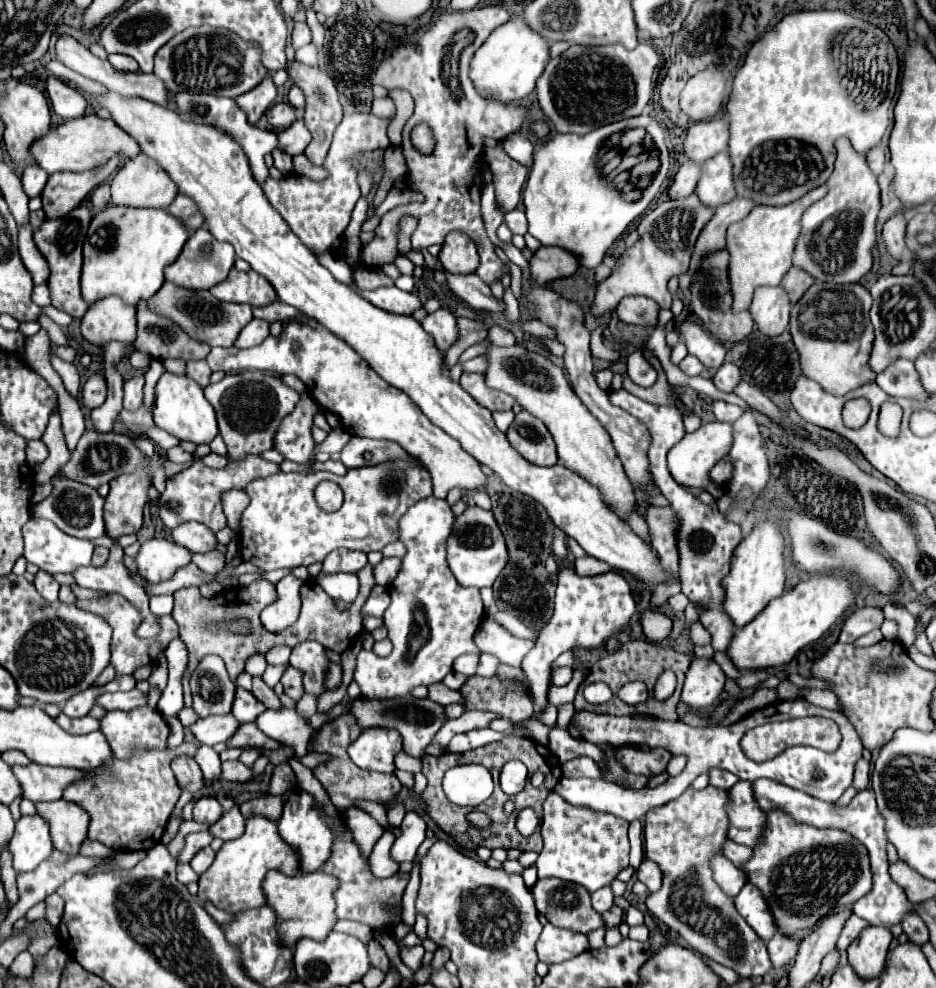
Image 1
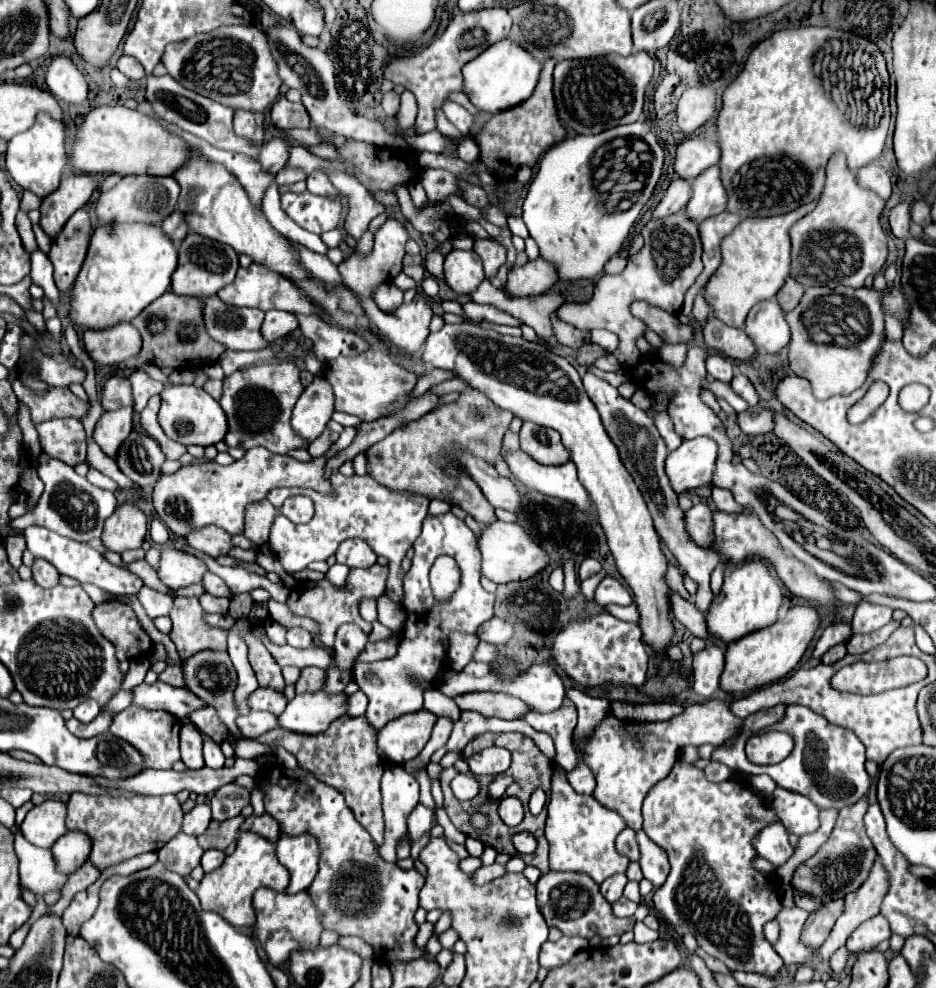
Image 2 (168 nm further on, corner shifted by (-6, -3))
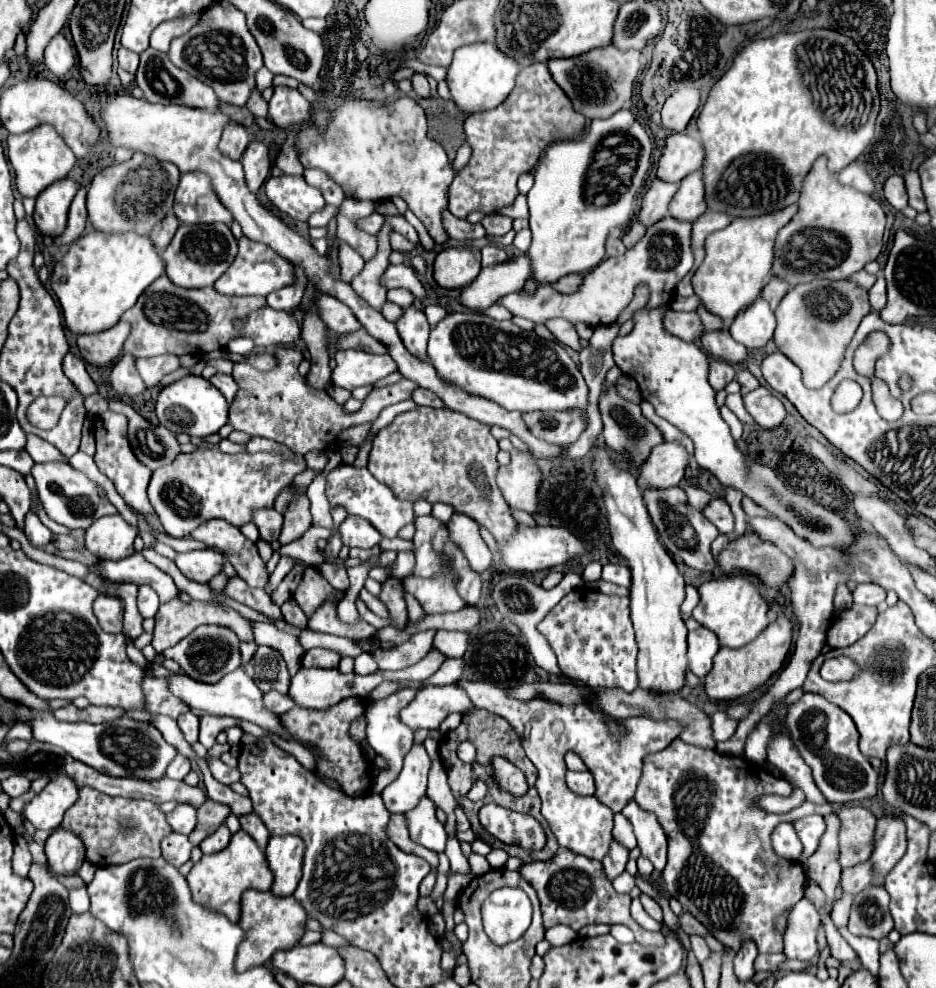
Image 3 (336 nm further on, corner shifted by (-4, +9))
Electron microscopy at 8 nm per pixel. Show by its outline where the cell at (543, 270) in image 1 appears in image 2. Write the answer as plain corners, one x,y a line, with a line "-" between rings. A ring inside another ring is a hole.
536,258
508,272
504,292
512,298
540,296
546,294
556,282
558,282
558,274
554,272
554,266
548,264
544,258

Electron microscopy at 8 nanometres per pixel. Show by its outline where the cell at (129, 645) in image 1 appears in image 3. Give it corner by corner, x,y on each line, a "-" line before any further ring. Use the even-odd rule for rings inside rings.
98,594
98,600
94,600
94,614
102,626
102,630
120,634
122,632
122,616
124,608
118,598
110,598
106,594

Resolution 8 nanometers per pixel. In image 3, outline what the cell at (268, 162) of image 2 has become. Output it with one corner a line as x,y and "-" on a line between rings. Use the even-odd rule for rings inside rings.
252,140
242,156
242,166
246,172
246,184
252,192
258,192
258,188
264,184
264,180
270,174
270,154
268,146
262,140

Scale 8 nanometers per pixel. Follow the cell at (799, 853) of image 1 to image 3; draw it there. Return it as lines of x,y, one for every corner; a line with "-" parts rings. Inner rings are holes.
840,806
834,816
840,820
840,866
850,868
866,862
874,848
876,816
864,806

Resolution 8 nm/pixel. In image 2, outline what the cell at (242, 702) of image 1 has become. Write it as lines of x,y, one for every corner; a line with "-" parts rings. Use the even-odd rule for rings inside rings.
260,686
254,694
252,694
252,710
268,710
276,716
280,716
286,708
286,696
284,692
280,690
274,690
274,688
268,688
268,686

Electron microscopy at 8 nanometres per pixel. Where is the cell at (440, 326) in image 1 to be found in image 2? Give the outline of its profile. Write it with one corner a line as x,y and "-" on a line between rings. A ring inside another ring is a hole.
446,324
440,332
430,334
424,344
422,360
432,368
454,372
470,388
486,394
498,408
512,412
520,420
530,420
560,432
562,442
572,452
570,460
578,468
578,478
600,516
616,568
634,592
642,640
654,652
666,654
672,644
674,626
670,620
670,586
666,584
668,562
660,548
660,536
654,530
642,494
632,476
628,476
616,446
608,440
600,424
596,406
584,392
578,370
540,342
512,338
474,324

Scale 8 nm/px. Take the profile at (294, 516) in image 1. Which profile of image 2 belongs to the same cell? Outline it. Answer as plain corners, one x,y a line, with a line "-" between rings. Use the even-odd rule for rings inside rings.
334,472
330,476
330,484
334,490
332,494
322,494
322,492
304,490
304,488
274,488
268,494
268,500
276,508
280,508
286,498
304,494
304,496
312,498
314,510
316,510
308,524
294,524
288,518
284,518
282,514
276,516
272,534
270,534
270,544
276,552
276,558
282,562
286,572
290,572
290,574
300,572
310,562
326,560
328,556
332,556
342,540
358,536
368,546
372,546
372,550
378,556
388,558
390,572
388,572
388,580
386,580
386,594
394,602
402,602
404,600
404,590
402,590
404,572
400,568
400,562
406,556
406,550
412,548
414,540
420,536
422,520
428,514
430,500
422,498
422,496
414,496
414,494
396,494
396,492
384,488
382,484
378,484
368,474
348,478
348,476
342,476
340,472

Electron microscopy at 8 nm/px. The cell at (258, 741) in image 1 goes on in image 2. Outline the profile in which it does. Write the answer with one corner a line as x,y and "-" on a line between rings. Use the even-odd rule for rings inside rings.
342,716
334,720
326,732
312,736
286,728
276,728
258,738
258,742
272,742
288,748
288,752
296,756
300,768
312,772
320,782
342,792
356,820
372,834
378,846
384,844
384,818
380,796
380,776
384,774
384,762
376,752
376,732
368,724
366,716

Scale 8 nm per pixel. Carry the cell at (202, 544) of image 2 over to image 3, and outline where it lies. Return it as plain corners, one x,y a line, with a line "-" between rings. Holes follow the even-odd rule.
208,520
202,522
192,532
194,540
204,542
210,548
222,550
230,564
234,566
236,574
246,580
252,588
264,588
268,584
266,564
258,556
256,544
250,542
236,526
226,520

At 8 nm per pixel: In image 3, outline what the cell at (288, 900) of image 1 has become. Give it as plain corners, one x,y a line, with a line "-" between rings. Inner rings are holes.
246,890
242,894
242,916
240,916
240,926
246,932
246,940
238,948
236,956
236,968
238,972
244,972
256,964
266,964
274,952
278,950
290,950
294,948
300,938
306,932
306,910
294,896
274,896
272,892
258,892
258,890

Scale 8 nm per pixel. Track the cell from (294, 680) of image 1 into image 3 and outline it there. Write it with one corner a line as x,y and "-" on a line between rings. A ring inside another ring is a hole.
312,648
302,658
302,666
306,668
338,668
338,662
340,662
340,656
324,648

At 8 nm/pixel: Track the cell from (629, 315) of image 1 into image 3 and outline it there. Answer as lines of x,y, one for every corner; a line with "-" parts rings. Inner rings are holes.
668,308
664,312
662,322
670,334
674,334
686,342
694,342
704,332
700,316
696,312
676,312
676,310

